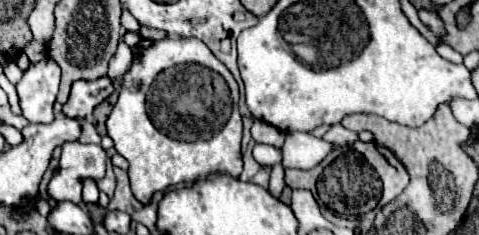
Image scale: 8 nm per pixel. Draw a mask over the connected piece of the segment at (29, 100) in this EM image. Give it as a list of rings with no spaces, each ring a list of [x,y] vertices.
[[[44,58],[32,64],[16,84],[20,108],[28,122],[50,124],[54,120],[54,102],[60,84],[60,68],[54,60]]]

